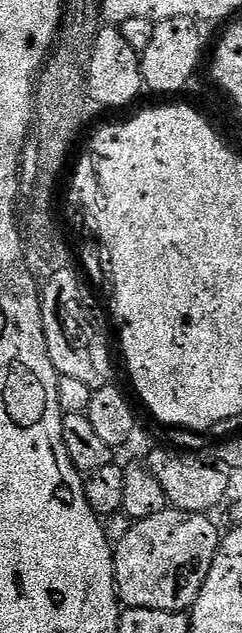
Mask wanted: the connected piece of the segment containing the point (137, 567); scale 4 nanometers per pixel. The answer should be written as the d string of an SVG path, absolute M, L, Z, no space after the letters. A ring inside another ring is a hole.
M168 507L164 512L159 514L151 514L151 518L146 520L138 520L132 525L133 529L122 538L116 541L115 551L113 553L113 576L117 579L117 598L125 608L146 608L147 610L167 610L168 612L188 613L193 607L193 603L199 598L199 594L203 590L203 582L207 582L207 574L213 565L213 559L217 553L217 548L221 545L223 536L215 525L209 521L208 515L199 512L181 512L178 508Z

